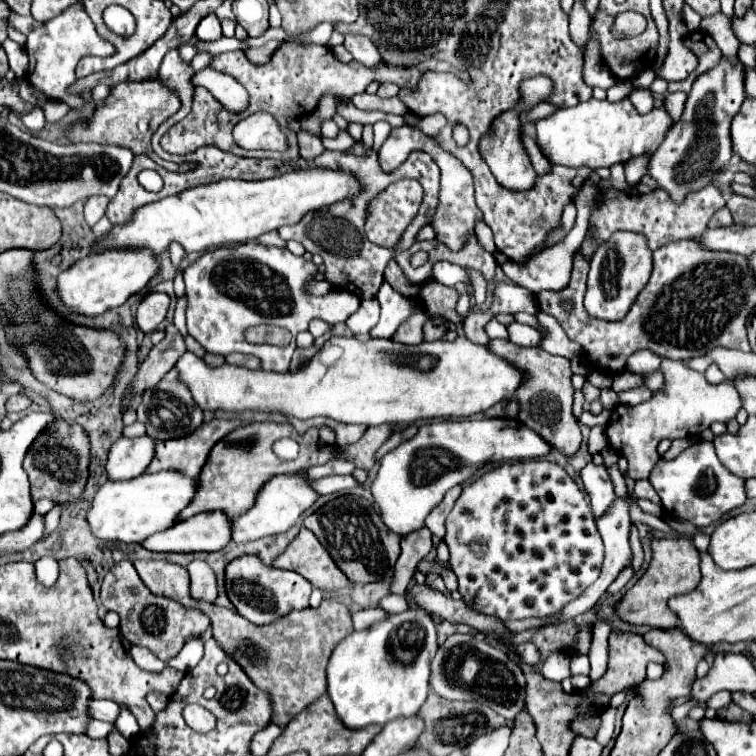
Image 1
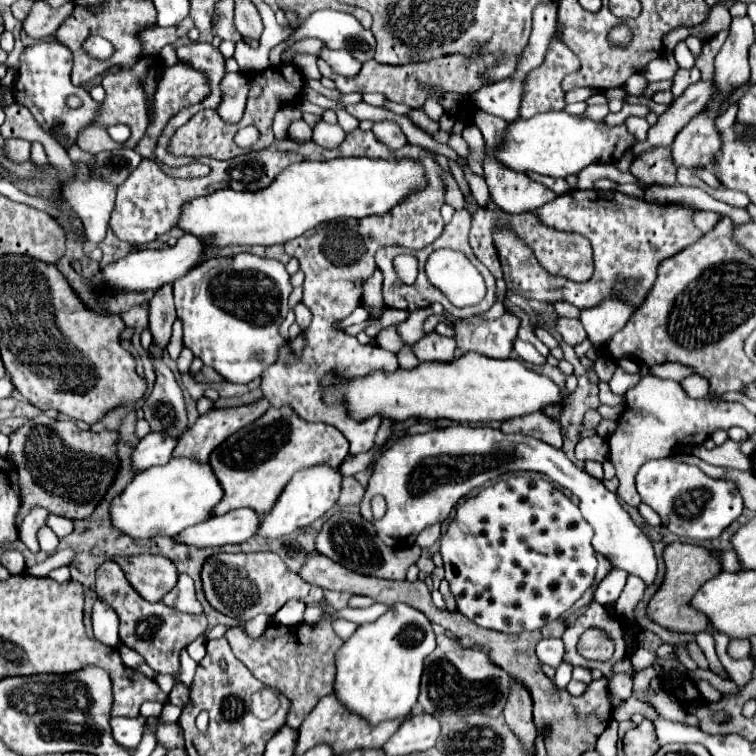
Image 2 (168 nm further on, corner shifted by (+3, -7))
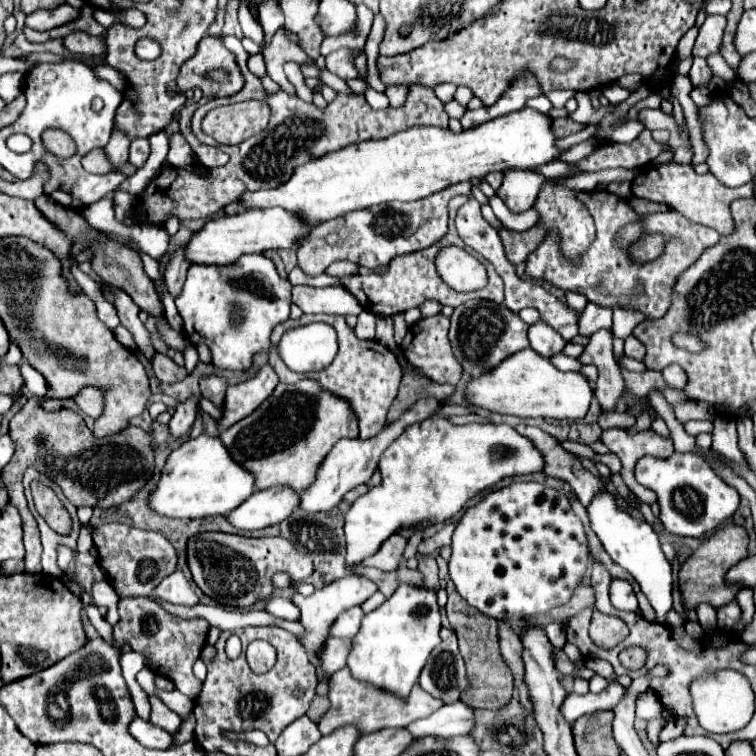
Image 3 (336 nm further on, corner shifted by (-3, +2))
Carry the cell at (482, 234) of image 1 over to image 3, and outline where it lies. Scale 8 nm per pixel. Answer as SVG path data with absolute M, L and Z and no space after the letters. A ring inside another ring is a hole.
M439 83L439 85L435 85L435 95L437 95L443 103L447 103L447 101L453 99L455 89L457 89L457 85L453 85L453 83Z

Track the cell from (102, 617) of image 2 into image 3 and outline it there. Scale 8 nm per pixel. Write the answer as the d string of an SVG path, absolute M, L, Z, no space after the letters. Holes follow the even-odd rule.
M93 581L91 595L93 595L95 603L97 603L101 609L107 609L105 619L107 619L111 625L115 625L115 623L119 621L119 615L117 615L117 603L119 603L119 597L115 597L113 587L109 587L107 581Z

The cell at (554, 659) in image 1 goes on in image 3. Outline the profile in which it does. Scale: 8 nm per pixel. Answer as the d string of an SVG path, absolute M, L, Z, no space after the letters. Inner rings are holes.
M549 623L547 627L545 627L545 631L547 631L547 637L553 641L553 645L555 647L563 647L565 645L565 627L563 625L559 625L559 623Z

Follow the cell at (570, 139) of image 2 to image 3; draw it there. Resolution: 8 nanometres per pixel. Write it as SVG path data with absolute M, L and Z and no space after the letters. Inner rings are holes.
M529 107L463 129L461 133L439 127L411 127L381 141L357 143L311 159L303 167L297 167L283 187L247 193L239 201L253 209L283 207L305 215L311 223L323 223L349 211L395 199L417 201L459 181L485 179L493 171L535 169L557 159L561 149L555 147L555 141L549 117Z

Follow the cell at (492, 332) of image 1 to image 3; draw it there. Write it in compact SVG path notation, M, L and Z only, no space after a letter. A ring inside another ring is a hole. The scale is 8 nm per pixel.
M557 355L555 359L551 359L559 369L581 369L581 361L577 357L569 357L569 355Z

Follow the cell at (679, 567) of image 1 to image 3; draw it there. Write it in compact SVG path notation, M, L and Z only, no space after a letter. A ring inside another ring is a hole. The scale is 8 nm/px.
M727 523L725 527L717 529L707 543L703 543L679 569L679 589L685 601L687 609L695 609L699 603L709 603L715 609L727 605L735 599L735 595L743 589L741 583L727 583L727 571L739 563L743 557L747 557L747 545L749 535L741 525Z

